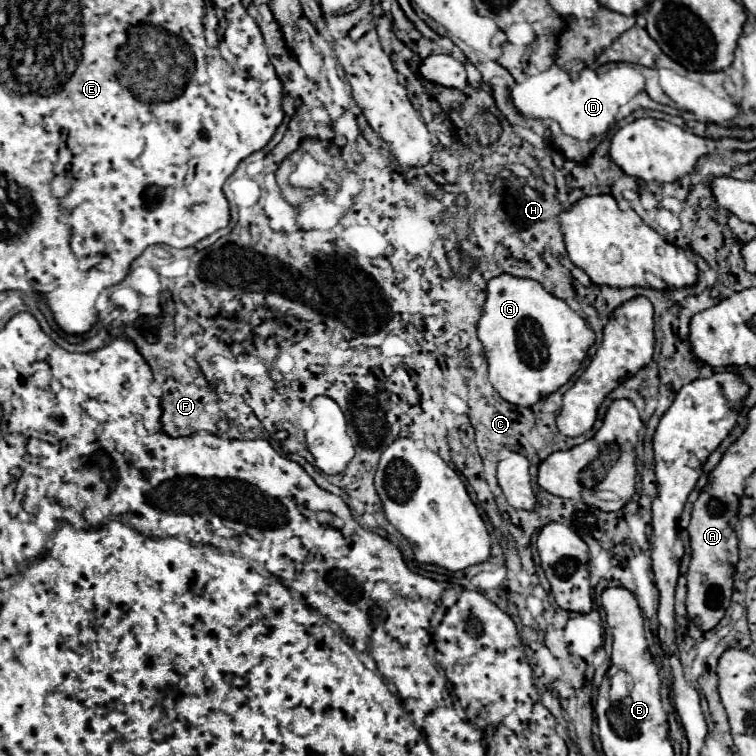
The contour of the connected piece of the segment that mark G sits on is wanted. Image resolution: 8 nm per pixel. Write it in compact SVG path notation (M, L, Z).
M499 275L487 283L487 303L479 321L479 339L485 345L491 385L505 401L517 407L533 407L573 377L585 361L589 347L595 343L595 333L583 317L579 317L565 301L547 293L541 283L533 279L517 279L513 275Z

